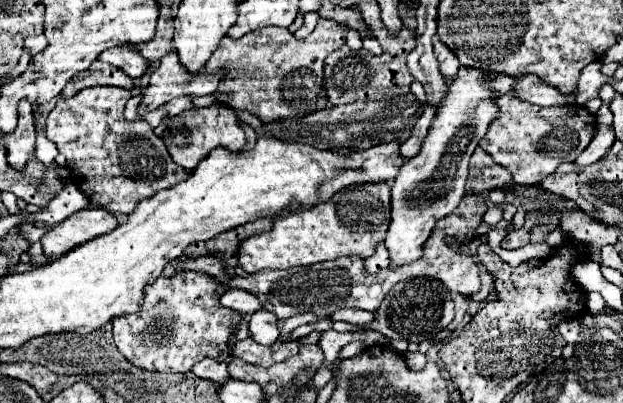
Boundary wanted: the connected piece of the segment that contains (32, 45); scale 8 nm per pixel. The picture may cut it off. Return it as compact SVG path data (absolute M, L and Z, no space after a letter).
M42 34L41 36L28 37L24 41L24 47L30 51L30 58L34 55L41 53L47 46L46 37Z

